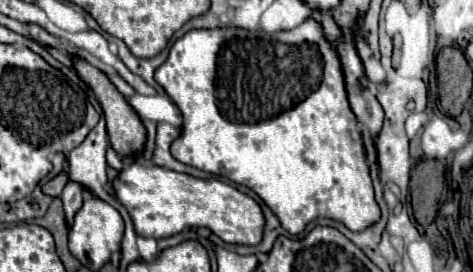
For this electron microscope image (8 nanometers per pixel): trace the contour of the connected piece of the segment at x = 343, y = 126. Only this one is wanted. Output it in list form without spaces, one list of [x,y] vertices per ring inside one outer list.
[[[309,18],[293,30],[271,32],[271,34],[263,32],[263,30],[251,32],[251,30],[243,30],[243,28],[195,28],[173,44],[169,58],[155,70],[155,80],[163,86],[163,90],[173,100],[173,104],[181,110],[181,116],[183,116],[181,134],[179,134],[179,138],[173,140],[171,154],[179,162],[191,164],[191,166],[211,172],[215,176],[229,178],[235,184],[249,186],[273,210],[273,214],[281,220],[281,226],[289,234],[299,234],[315,218],[333,218],[337,222],[343,222],[349,230],[365,230],[365,226],[371,226],[373,222],[377,222],[379,206],[373,198],[373,184],[371,184],[371,176],[369,176],[369,166],[365,162],[361,136],[355,126],[355,114],[351,112],[351,106],[347,100],[341,62],[339,62],[337,52],[325,40],[319,22]]]

